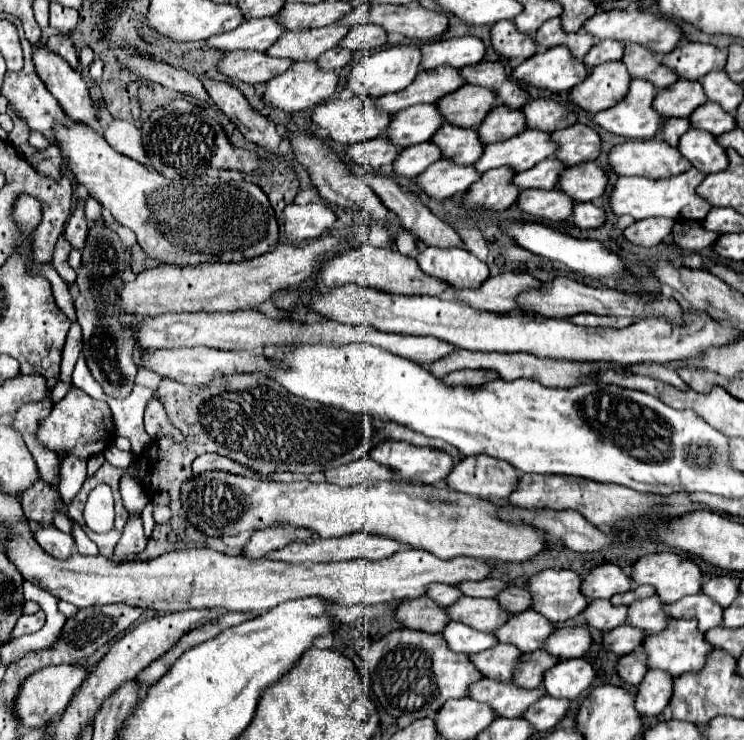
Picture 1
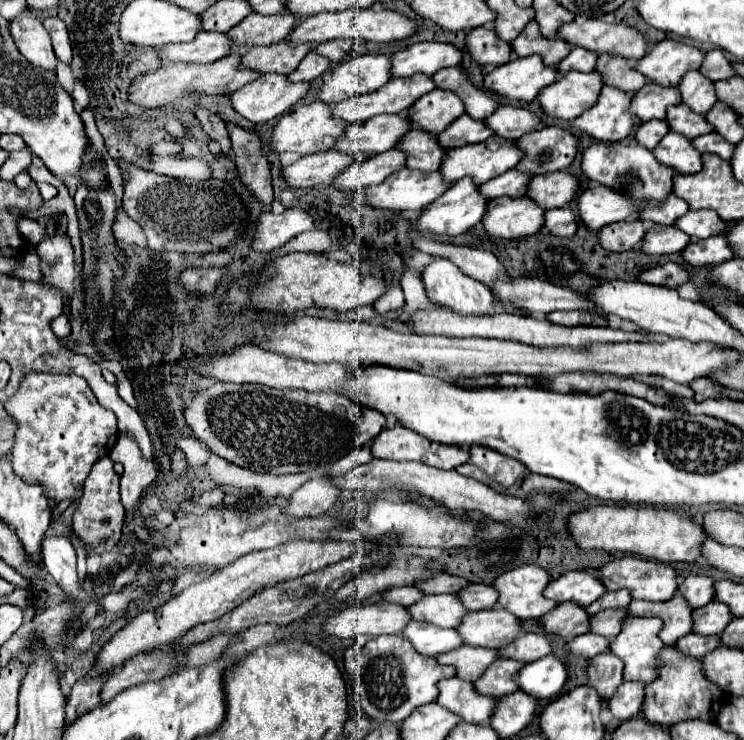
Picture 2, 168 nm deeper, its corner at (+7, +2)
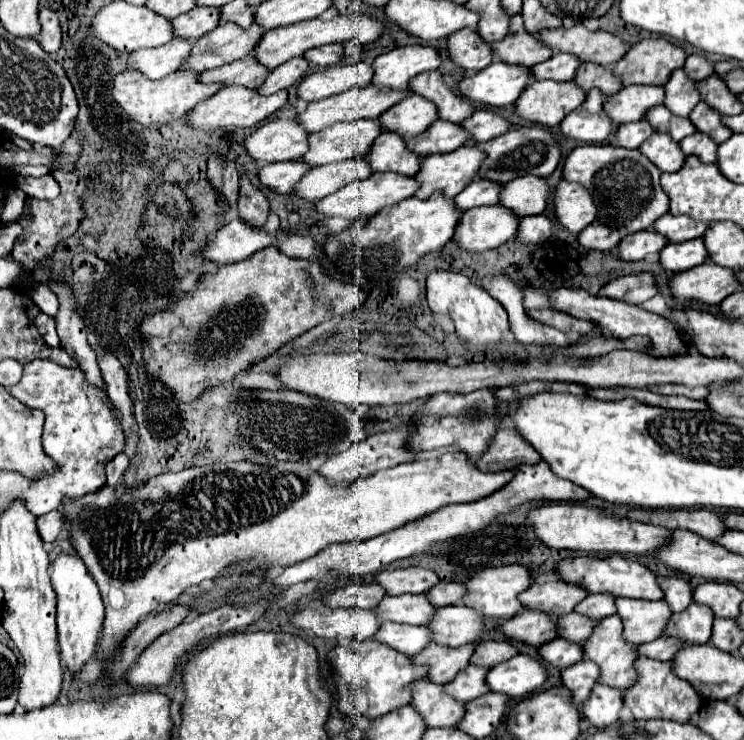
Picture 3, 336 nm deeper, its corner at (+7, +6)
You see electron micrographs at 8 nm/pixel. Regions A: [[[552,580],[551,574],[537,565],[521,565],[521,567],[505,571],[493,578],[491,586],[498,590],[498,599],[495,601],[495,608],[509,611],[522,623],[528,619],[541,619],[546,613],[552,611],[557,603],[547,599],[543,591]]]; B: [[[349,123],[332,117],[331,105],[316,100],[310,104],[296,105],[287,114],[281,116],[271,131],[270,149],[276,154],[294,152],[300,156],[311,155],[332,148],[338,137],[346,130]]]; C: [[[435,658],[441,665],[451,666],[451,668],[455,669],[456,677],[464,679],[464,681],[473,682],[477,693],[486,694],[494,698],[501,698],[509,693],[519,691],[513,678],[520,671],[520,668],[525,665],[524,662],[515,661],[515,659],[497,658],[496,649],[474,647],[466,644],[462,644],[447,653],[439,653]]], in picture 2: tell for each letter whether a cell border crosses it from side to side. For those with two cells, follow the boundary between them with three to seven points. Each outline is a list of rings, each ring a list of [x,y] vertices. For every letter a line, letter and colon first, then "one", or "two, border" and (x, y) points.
A: one
B: one
C: two, border (496, 657), (484, 670), (473, 682)

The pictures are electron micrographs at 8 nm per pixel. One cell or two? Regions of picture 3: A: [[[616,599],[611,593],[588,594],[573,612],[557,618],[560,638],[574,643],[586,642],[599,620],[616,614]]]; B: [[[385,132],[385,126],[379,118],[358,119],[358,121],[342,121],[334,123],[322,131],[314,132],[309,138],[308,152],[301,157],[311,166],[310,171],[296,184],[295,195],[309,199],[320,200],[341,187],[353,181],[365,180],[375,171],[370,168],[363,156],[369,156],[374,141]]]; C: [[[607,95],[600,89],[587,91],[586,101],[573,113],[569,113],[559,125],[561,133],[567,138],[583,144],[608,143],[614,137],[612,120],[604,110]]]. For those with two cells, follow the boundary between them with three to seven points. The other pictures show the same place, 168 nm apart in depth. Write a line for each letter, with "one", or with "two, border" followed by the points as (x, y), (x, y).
A: two, border (574, 611), (579, 611), (598, 620)
B: two, border (362, 158), (350, 157), (311, 167)
C: one

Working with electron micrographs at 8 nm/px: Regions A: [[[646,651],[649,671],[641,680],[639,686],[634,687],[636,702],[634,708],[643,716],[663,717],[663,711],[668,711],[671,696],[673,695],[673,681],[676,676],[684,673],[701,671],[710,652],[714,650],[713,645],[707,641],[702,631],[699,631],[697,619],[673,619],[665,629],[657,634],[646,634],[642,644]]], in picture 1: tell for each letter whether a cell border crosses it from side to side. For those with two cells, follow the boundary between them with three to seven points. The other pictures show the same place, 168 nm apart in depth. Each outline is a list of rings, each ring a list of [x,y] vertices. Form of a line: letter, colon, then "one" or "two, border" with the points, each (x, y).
A: two, border (649, 668), (663, 669), (675, 676)

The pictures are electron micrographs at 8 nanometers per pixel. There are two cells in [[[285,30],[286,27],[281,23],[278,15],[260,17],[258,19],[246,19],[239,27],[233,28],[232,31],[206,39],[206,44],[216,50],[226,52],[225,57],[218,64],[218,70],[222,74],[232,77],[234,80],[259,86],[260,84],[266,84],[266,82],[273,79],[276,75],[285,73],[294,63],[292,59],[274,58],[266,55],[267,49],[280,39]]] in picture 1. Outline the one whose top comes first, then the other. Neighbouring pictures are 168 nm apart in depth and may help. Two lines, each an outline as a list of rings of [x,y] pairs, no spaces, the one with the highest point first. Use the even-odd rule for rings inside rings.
[[[278,15],[246,19],[232,31],[206,39],[206,44],[226,53],[239,50],[267,52],[267,49],[280,39],[285,30],[286,27],[281,23]]]
[[[239,50],[226,53],[218,64],[218,70],[234,80],[259,86],[285,73],[293,63],[292,59],[274,58],[266,52]]]

